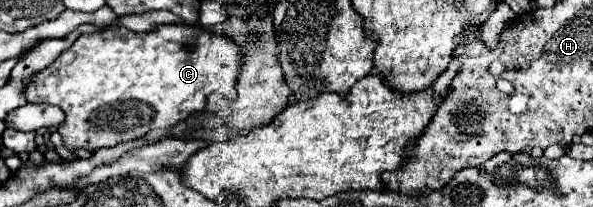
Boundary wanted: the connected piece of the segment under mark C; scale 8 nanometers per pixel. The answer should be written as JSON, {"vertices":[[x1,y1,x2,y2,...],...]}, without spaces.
{"vertices":[[163,24,143,34,127,28,105,28,95,34,81,34,49,68,37,72,25,86,25,98,27,102,57,104,65,112,65,120,59,126,65,146,69,150,83,148,95,152,103,146,135,140,155,128,171,128,183,122,189,114,203,112,211,92,221,90,223,96,233,100,239,66,239,48,225,36,201,32,197,24]]}

